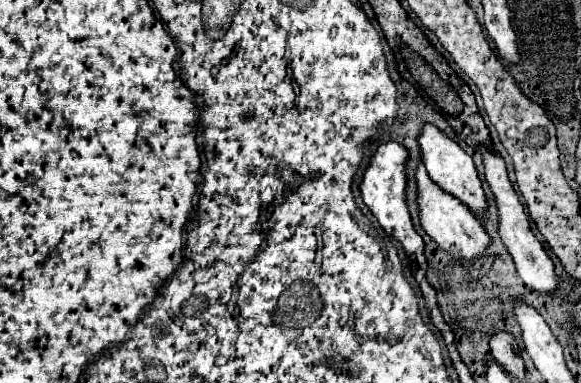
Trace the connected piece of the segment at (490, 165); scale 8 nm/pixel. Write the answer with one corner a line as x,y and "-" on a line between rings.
481,149
483,155
483,163
485,163
485,179
491,187
491,191
495,193
495,201
499,207
499,235
507,247
507,251
511,253
517,273
523,279
523,283
543,295
553,295
557,291
557,277
555,277
555,265
551,261
551,257
547,255
547,251
543,249
541,241
533,235
531,227
529,227
529,219
525,215
525,209
507,177
507,169
505,169
505,161
501,159
501,155
491,153
487,149

